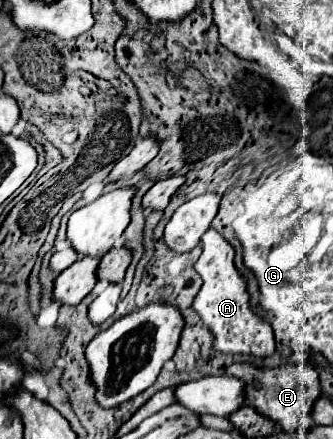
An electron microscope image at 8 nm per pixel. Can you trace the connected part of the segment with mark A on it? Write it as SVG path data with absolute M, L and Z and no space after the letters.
M207 229L203 233L201 245L203 245L203 253L195 263L195 271L203 279L203 285L193 299L193 309L213 335L213 351L227 355L241 353L253 357L273 355L275 351L273 331L265 321L261 321L249 309L249 295L245 291L245 281L241 279L241 275L233 265L233 257L235 257L233 247L215 229Z

